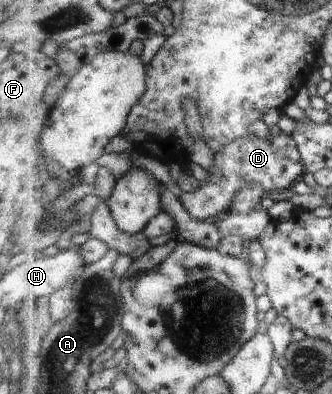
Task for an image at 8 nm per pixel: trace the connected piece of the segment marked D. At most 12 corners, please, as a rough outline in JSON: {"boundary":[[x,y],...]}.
{"boundary":[[251,134],[220,154],[221,181],[184,191],[195,220],[227,215],[249,183],[285,191],[306,172],[291,134]]}

